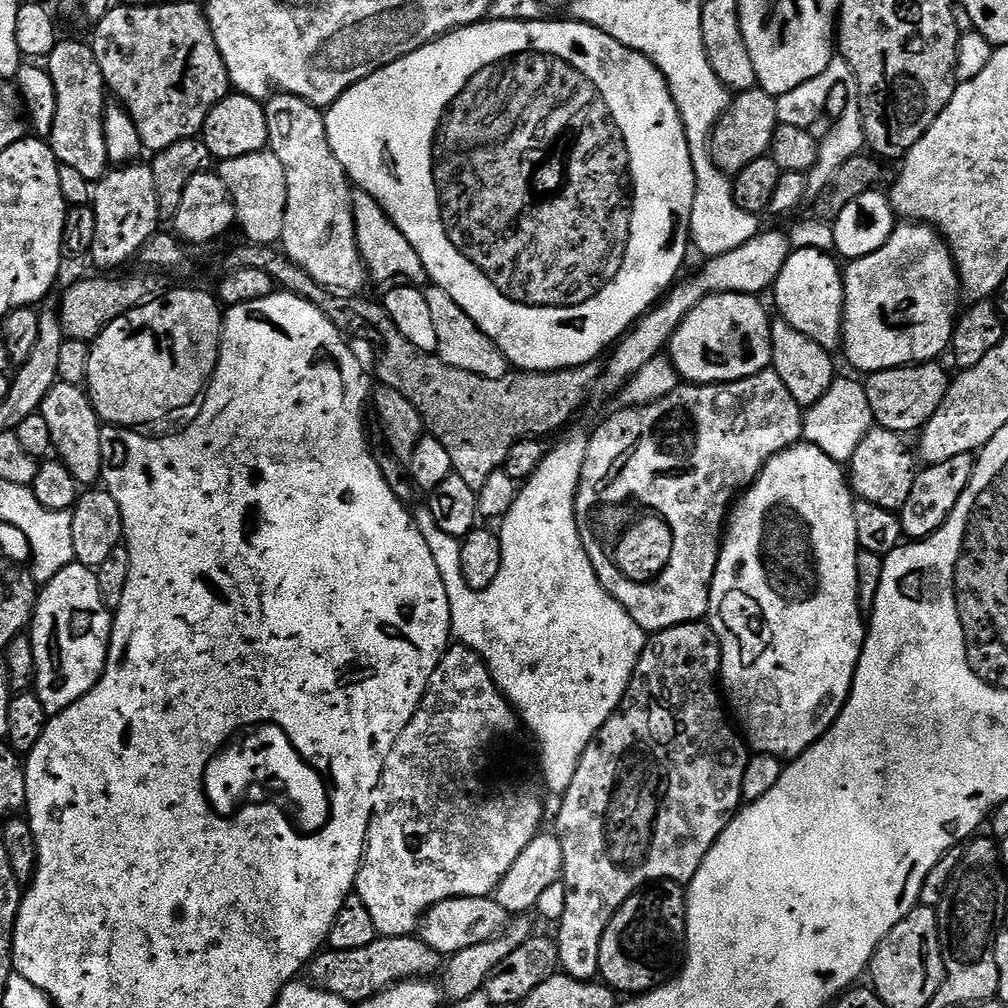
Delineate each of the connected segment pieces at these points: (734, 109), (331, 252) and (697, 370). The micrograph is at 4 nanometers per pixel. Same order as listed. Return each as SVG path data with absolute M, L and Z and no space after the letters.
M757 86L749 92L739 93L729 103L728 109L720 116L715 130L712 131L712 160L718 170L735 174L746 170L750 162L769 155L776 125L779 124L776 99L777 97Z
M277 91L267 101L268 113L268 148L282 162L282 170L286 170L286 222L282 222L280 244L282 251L314 282L337 294L360 294L365 291L364 283L369 283L368 269L358 250L356 241L356 223L352 213L353 185L350 183L342 162L334 154L330 146L330 138L326 134L325 113L315 104L306 102L289 92Z
M722 292L705 298L672 335L670 359L676 373L690 384L729 384L765 371L772 362L772 326L770 316L756 300L755 295L742 292Z

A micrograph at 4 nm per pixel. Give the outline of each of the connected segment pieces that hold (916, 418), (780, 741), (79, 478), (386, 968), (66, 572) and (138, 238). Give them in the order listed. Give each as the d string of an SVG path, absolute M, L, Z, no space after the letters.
M929 362L927 364L908 364L904 368L891 368L881 372L871 373L864 384L865 392L870 400L870 408L873 411L873 418L879 427L898 432L901 434L919 433L928 419L935 414L938 406L942 406L942 398L946 398L950 376L944 373L940 362Z
M801 442L787 448L785 452L779 452L777 456L771 456L757 480L735 501L731 509L726 535L720 545L718 566L712 579L708 616L720 640L720 676L731 715L738 721L739 731L746 734L747 743L765 756L795 758L803 754L809 746L824 737L826 730L830 730L846 706L848 695L852 693L852 683L866 635L866 620L860 616L859 608L858 556L861 550L858 533L854 531L853 499L854 493L845 469L831 460L818 445Z
M58 382L40 405L40 413L49 425L53 451L63 461L77 485L88 488L101 479L102 422L93 409L87 391L76 384Z
M409 934L407 936L380 936L370 946L362 946L359 950L324 950L319 953L307 965L306 976L315 987L330 994L338 994L338 998L347 1000L349 1005L358 1006L362 1001L374 998L387 988L393 988L395 984L400 984L404 980L414 980L417 978L432 978L441 971L441 953L434 951L419 935Z
M78 563L67 564L54 578L39 589L36 598L36 613L32 616L30 635L34 646L36 679L34 691L36 697L50 710L59 710L78 702L98 682L104 672L108 647L112 641L113 609L102 602L102 590L98 590L98 578L93 569Z
M144 162L113 167L95 185L91 206L98 218L98 234L94 234L90 260L100 268L120 268L127 260L135 261L146 242L157 235L156 227L162 223L154 174Z

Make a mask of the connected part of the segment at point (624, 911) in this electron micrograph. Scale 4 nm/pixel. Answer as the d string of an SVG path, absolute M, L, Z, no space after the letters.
M662 880L653 882L640 891L635 892L621 908L610 918L606 930L602 934L602 946L598 954L600 970L599 979L617 993L643 994L668 983L679 973L686 955L688 938L688 902L686 892L677 881Z

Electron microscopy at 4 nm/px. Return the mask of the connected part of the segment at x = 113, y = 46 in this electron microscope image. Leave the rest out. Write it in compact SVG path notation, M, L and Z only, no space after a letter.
M152 4L149 8L119 8L113 6L109 8L104 17L95 25L96 37L90 40L94 54L98 58L98 66L102 66L102 74L104 82L109 93L112 92L115 99L130 114L130 118L134 118L134 126L138 126L138 134L142 138L145 149L149 153L155 154L166 150L170 146L174 146L174 142L182 142L199 137L204 131L204 123L210 114L210 110L214 110L214 106L218 106L218 102L225 100L230 95L230 79L226 62L216 42L214 34L208 25L208 18L203 7L200 8L196 4Z

